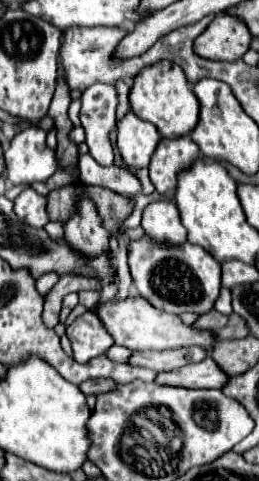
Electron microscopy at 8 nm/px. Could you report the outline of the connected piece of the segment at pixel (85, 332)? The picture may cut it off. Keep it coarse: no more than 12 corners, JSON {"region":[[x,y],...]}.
{"region":[[96,313],[66,329],[74,359],[86,363],[114,345]]}

